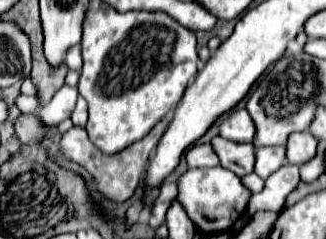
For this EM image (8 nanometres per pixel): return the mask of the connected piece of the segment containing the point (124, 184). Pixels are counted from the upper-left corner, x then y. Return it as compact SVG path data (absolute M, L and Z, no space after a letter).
M171 118L161 120L143 140L131 144L129 148L125 148L123 152L113 154L113 156L107 156L107 154L99 152L99 150L91 144L85 128L73 126L69 132L65 132L65 134L61 136L61 140L59 140L59 154L61 154L65 160L71 160L71 162L83 166L83 168L91 174L97 192L103 194L105 200L109 200L109 202L113 202L113 204L119 204L119 202L129 200L129 198L133 196L135 188L139 186L139 180L141 180L141 176L143 176L143 172L145 172L145 166L147 166L147 160L149 160L151 152L155 150L159 138L163 136L169 120L171 120Z

